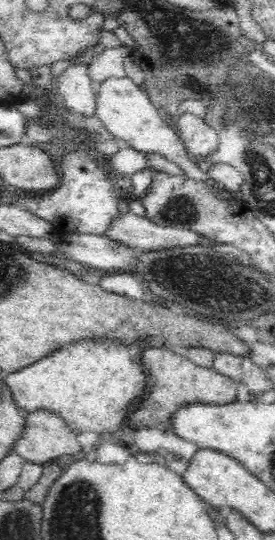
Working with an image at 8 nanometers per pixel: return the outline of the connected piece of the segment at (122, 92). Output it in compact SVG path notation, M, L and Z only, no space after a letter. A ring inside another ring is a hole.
M129 76L109 77L98 86L96 94L96 116L103 122L107 133L118 142L143 153L159 153L176 163L188 177L207 181L210 175L188 155L184 143L173 127L163 120L162 113L154 106L143 85L136 84Z

